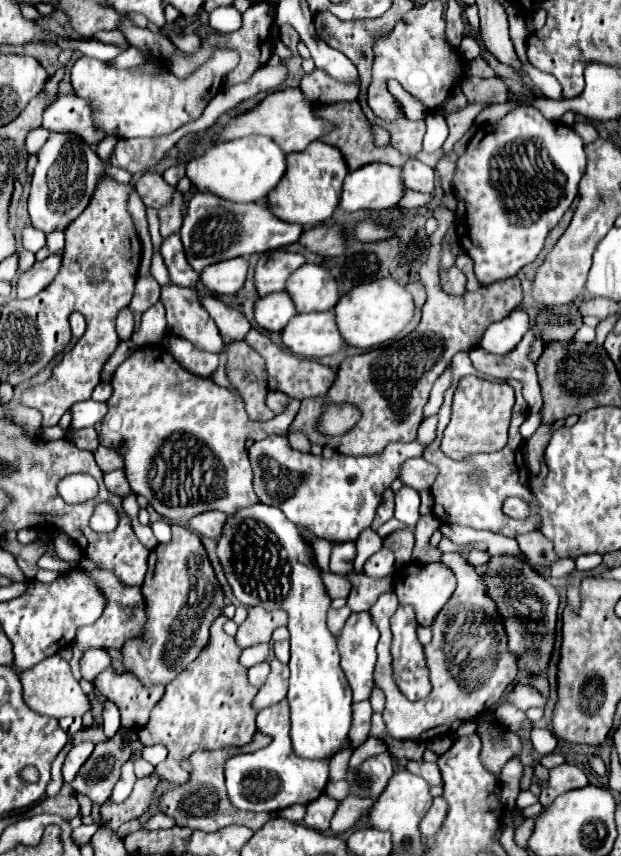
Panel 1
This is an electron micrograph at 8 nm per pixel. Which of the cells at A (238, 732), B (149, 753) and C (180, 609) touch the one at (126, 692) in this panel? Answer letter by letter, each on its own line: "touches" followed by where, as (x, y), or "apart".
A: touches (153, 709)
B: apart
C: touches (143, 682)

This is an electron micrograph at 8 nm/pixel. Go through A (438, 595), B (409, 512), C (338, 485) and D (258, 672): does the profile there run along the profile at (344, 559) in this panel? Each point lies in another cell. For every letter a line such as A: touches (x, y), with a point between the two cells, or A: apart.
A: apart
B: apart
C: touches (344, 542)
D: apart

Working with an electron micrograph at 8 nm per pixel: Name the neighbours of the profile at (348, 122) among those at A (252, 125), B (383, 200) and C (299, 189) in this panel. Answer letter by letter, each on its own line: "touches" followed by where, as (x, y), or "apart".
A: touches (327, 120)
B: touches (376, 162)
C: touches (339, 150)

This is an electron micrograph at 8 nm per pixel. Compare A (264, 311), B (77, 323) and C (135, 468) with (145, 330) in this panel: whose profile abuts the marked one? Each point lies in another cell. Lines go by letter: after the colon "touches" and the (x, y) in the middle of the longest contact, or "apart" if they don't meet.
A: apart
B: apart
C: touches (147, 346)

